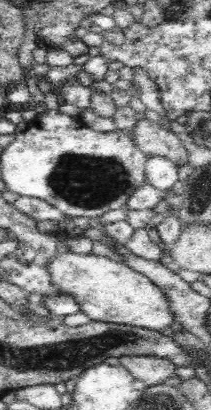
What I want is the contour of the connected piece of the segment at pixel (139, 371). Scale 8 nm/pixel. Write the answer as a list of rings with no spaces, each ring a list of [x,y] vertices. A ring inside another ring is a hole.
[[[125,355],[118,359],[137,380],[143,381],[147,386],[163,384],[167,378],[175,375],[177,368],[173,362],[153,355],[148,357]]]

